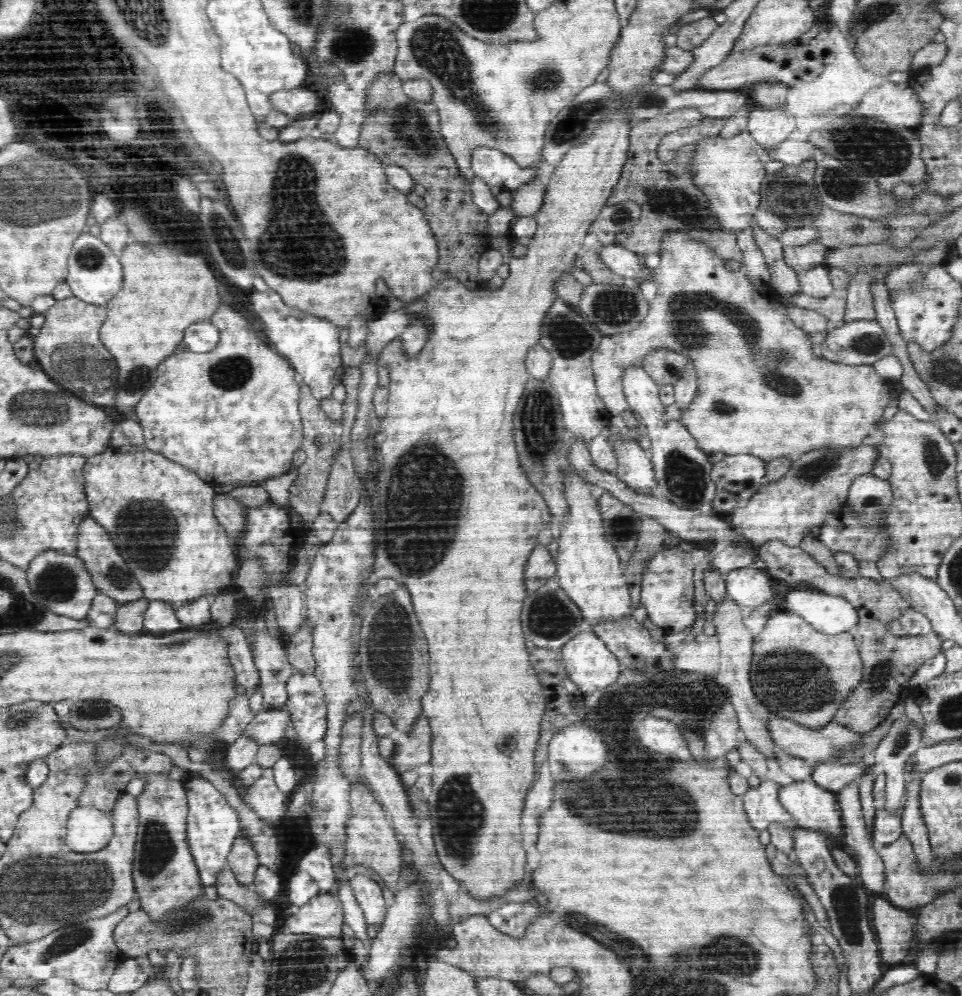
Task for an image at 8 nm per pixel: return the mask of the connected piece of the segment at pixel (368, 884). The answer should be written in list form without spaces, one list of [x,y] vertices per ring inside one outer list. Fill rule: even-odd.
[[[352,871],[350,887],[359,907],[363,910],[366,923],[380,930],[385,922],[388,908],[386,908],[383,891],[379,884]]]

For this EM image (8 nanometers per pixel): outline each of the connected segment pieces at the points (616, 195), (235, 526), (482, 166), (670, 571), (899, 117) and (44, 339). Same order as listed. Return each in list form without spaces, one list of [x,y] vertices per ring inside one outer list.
[[[683,108],[633,123],[629,134],[629,155],[607,204],[635,202],[640,205],[641,216],[628,232],[622,231],[617,234],[616,240],[619,245],[637,255],[659,254],[662,237],[668,231],[680,231],[686,235],[686,238],[704,241],[724,260],[736,260],[742,263],[742,251],[737,243],[737,233],[724,232],[721,229],[716,217],[709,210],[709,200],[692,181],[690,167],[694,145],[680,147],[675,157],[667,163],[663,163],[657,153],[661,138],[666,133],[697,125],[702,118],[703,114],[697,108]]]
[[[216,493],[213,504],[220,525],[226,528],[232,540],[238,540],[238,536],[242,534],[242,524],[246,522],[244,505],[228,493]]]
[[[489,146],[471,150],[471,169],[493,191],[518,189],[538,174],[538,166],[522,166],[510,156]]]
[[[672,548],[660,549],[648,562],[643,570],[641,580],[641,603],[647,610],[647,617],[652,624],[666,628],[666,634],[676,634],[694,624],[696,610],[694,610],[694,584],[692,572],[694,567],[690,552]]]
[[[907,83],[882,84],[864,96],[860,106],[854,112],[862,112],[862,116],[874,116],[898,128],[917,128],[922,123],[921,99],[915,89]]]
[[[72,295],[64,300],[57,300],[52,308],[49,308],[44,314],[45,321],[40,332],[35,337],[34,354],[39,362],[41,369],[55,381],[58,385],[64,384],[64,388],[84,402],[92,402],[98,406],[110,406],[114,404],[116,396],[116,376],[118,376],[118,368],[114,364],[114,358],[110,356],[110,352],[98,340],[98,332],[102,322],[106,320],[106,306],[97,304],[88,304],[86,301]]]

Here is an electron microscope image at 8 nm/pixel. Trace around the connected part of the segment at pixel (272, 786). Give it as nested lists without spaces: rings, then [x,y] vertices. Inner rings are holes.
[[[263,769],[262,776],[246,790],[240,790],[242,800],[254,814],[273,826],[285,818],[288,798],[278,789],[271,769]]]

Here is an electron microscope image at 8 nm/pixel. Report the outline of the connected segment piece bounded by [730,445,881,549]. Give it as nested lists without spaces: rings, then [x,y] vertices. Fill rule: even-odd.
[[[864,445],[810,450],[793,462],[783,477],[764,483],[743,506],[730,512],[730,526],[757,549],[774,539],[791,547],[799,546],[808,535],[818,539],[828,513],[847,501],[852,481],[857,476],[872,472],[880,451]]]

